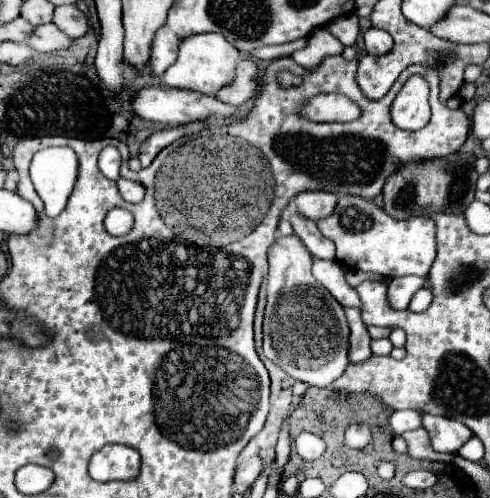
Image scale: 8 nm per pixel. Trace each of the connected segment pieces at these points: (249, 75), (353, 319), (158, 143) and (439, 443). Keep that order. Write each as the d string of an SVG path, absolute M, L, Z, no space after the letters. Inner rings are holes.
M242 59L236 71L236 81L232 81L232 85L226 85L226 89L220 89L220 93L216 93L216 99L238 107L248 99L252 99L256 91L258 91L258 65L252 59Z
M348 307L346 309L346 317L348 317L348 325L350 325L350 361L352 363L360 363L360 361L366 361L372 351L370 351L370 335L368 335L368 329L366 325L362 323L362 317L360 317L360 309L358 307Z
M196 121L196 123L186 123L180 127L166 127L162 131L152 133L142 145L140 145L140 163L142 167L148 167L152 163L152 159L170 143L174 143L180 137L186 137L190 133L198 133L200 129L204 129L208 125L208 121ZM154 153L154 155L152 155Z
M422 413L422 425L424 429L428 429L432 447L436 451L456 453L472 437L472 431L464 423L456 419L448 419L448 417L436 417L430 413Z

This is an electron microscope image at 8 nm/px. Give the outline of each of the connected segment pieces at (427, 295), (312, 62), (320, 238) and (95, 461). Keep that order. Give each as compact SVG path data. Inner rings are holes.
M422 287L410 301L410 309L412 311L424 311L428 309L428 305L432 303L432 291L428 287Z
M320 27L308 35L308 43L304 49L292 53L292 59L308 69L314 69L326 55L340 55L344 45L328 31L328 27Z
M292 211L292 227L294 227L294 233L302 239L302 243L306 245L306 249L318 257L318 259L334 259L336 257L336 249L332 245L332 241L328 241L320 229L316 227L316 223L312 221L306 221L304 217L300 217L296 211Z
M106 445L92 455L88 471L99 482L134 479L140 471L140 455L128 445Z

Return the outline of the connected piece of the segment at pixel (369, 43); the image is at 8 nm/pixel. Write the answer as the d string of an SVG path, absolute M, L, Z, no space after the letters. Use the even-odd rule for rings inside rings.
M370 27L364 33L364 41L366 41L366 51L370 55L384 55L392 49L392 37L388 31L378 29L378 27Z

